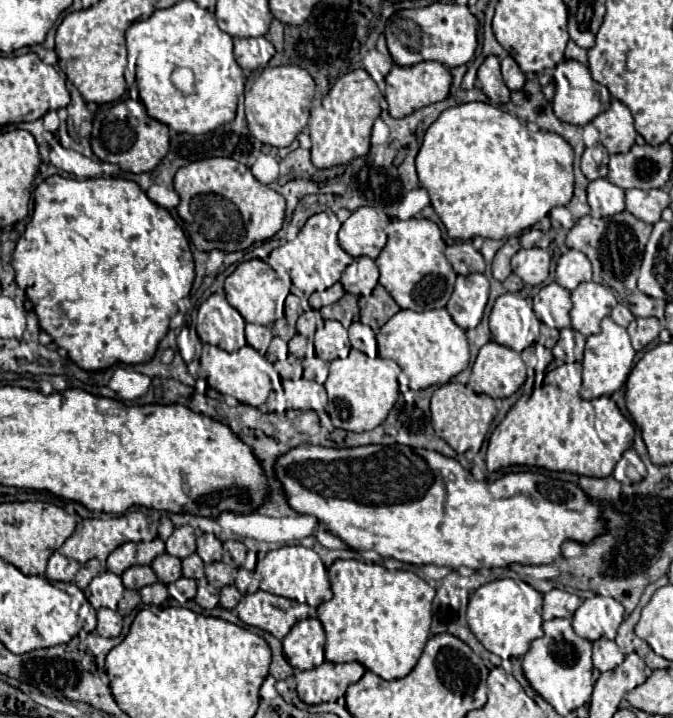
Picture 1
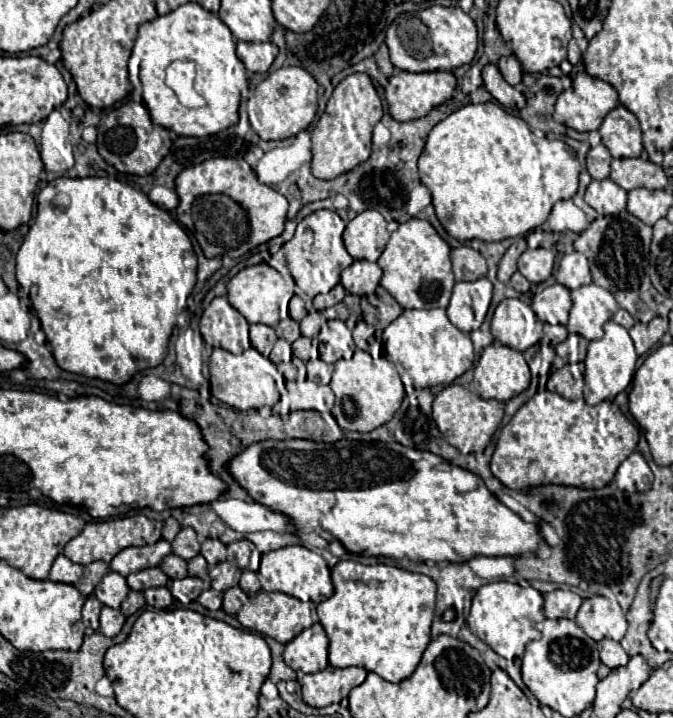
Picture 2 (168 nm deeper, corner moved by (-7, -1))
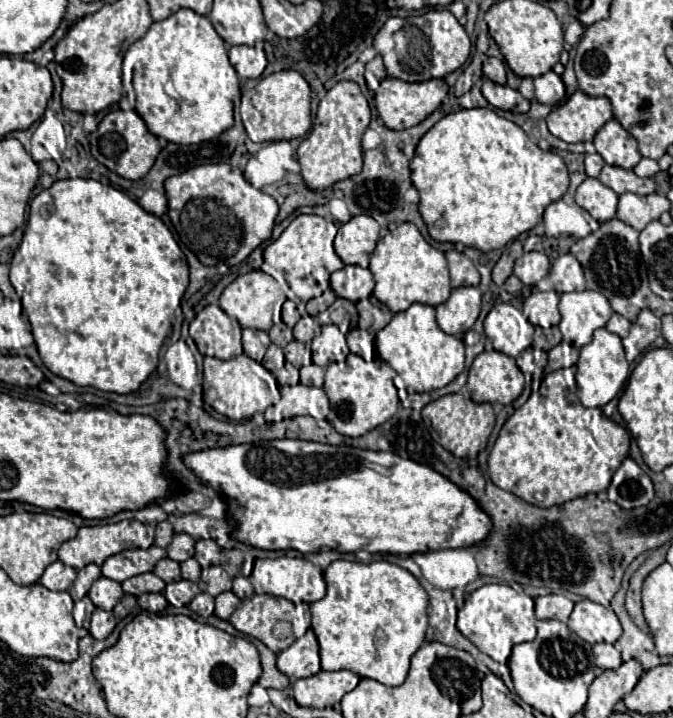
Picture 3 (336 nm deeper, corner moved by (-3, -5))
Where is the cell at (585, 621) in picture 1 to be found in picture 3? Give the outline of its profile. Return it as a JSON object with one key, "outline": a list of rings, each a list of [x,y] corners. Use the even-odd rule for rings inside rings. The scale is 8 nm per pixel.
{"outline":[[[583,599],[575,603],[575,609],[567,621],[569,629],[577,633],[583,641],[595,645],[595,643],[615,643],[623,629],[613,613],[613,609],[603,607],[599,603],[593,603],[589,599]]]}

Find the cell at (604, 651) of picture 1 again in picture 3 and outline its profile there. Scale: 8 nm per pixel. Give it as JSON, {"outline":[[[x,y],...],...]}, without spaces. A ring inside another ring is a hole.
{"outline":[[[597,643],[593,647],[593,655],[595,655],[595,665],[601,669],[617,669],[623,663],[621,653],[611,643]]]}

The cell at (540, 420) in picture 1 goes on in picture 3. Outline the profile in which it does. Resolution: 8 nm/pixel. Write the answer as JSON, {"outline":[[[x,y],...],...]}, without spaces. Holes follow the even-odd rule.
{"outline":[[[576,367],[559,369],[541,377],[541,387],[535,387],[523,407],[519,407],[503,425],[491,453],[489,453],[489,477],[491,481],[537,507],[563,505],[565,501],[583,497],[587,493],[601,493],[609,487],[609,481],[621,461],[629,453],[631,435],[603,415],[601,408],[585,409],[577,398]]]}

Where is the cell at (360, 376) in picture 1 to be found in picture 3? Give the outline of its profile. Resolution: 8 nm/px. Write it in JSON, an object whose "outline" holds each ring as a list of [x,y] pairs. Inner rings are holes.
{"outline":[[[351,353],[343,363],[331,363],[325,373],[325,393],[331,401],[327,421],[337,433],[347,437],[361,437],[367,431],[383,425],[399,407],[397,389],[393,385],[395,371],[385,361],[375,358],[371,362]]]}

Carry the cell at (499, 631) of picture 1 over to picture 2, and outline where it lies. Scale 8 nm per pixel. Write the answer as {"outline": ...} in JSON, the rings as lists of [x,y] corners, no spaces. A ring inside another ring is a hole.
{"outline":[[[493,581],[483,585],[475,593],[471,611],[467,615],[467,625],[495,653],[505,659],[513,659],[523,655],[529,641],[541,637],[541,631],[535,629],[535,623],[543,619],[543,595],[539,591],[535,591],[533,587],[521,587],[515,581]]]}

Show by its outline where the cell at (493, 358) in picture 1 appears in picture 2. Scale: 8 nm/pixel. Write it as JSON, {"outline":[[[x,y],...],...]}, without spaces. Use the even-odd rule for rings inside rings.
{"outline":[[[493,341],[493,345],[485,347],[477,361],[473,389],[483,399],[509,401],[529,387],[529,379],[531,373],[523,355]]]}

